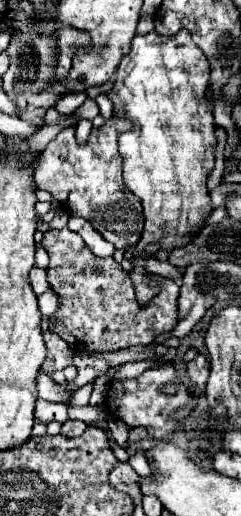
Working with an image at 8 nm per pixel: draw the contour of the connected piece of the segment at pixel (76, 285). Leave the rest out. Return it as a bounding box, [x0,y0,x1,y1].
[40,228,180,352]

